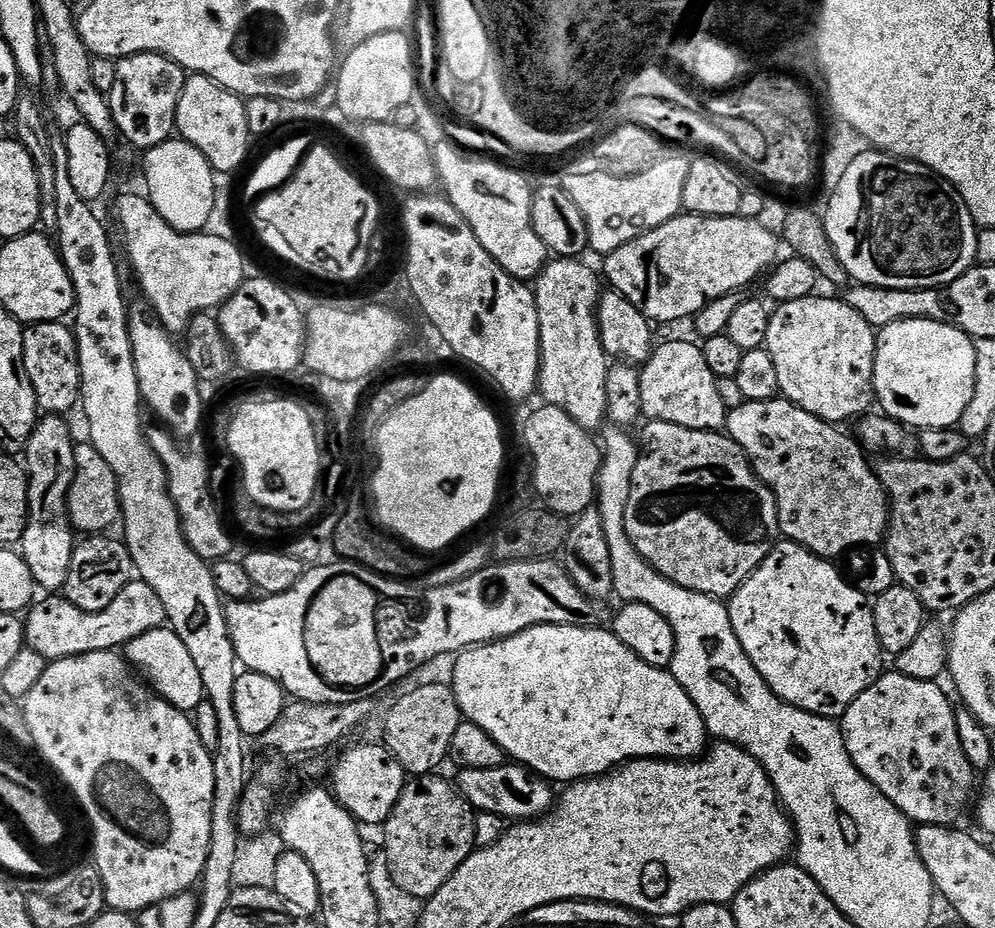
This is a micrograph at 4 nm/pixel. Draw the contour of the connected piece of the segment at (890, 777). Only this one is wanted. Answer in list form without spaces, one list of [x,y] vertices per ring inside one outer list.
[[[897,672],[891,675],[884,676],[881,680],[880,677],[873,679],[865,692],[858,694],[858,698],[854,698],[854,702],[843,709],[839,717],[840,724],[838,720],[838,736],[842,741],[843,755],[847,763],[853,769],[856,767],[861,772],[859,775],[873,789],[876,787],[875,791],[894,810],[896,808],[908,819],[916,822],[916,825],[949,827],[959,818],[966,802],[966,790],[954,774],[954,754],[950,740],[954,722],[952,708],[946,700],[933,700],[926,689],[929,687],[921,681],[912,680]]]

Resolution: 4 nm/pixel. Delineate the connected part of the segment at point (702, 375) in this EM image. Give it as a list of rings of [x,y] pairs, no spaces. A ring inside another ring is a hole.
[[[672,340],[669,344],[657,343],[653,347],[649,357],[639,369],[640,377],[640,402],[639,415],[645,421],[670,422],[674,426],[686,426],[690,430],[702,430],[711,432],[720,430],[726,424],[726,407],[718,398],[718,392],[714,388],[714,377],[704,365],[704,359],[699,347],[687,344],[684,340]]]

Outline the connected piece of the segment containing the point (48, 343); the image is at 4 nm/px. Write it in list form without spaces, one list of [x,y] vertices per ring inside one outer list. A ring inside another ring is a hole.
[[[53,322],[25,327],[18,345],[18,364],[41,413],[63,417],[64,412],[77,407],[80,375],[76,362],[76,344],[72,340],[72,329],[67,323]]]

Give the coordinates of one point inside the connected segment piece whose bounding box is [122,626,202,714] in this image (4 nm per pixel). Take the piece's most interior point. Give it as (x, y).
(159, 655)

